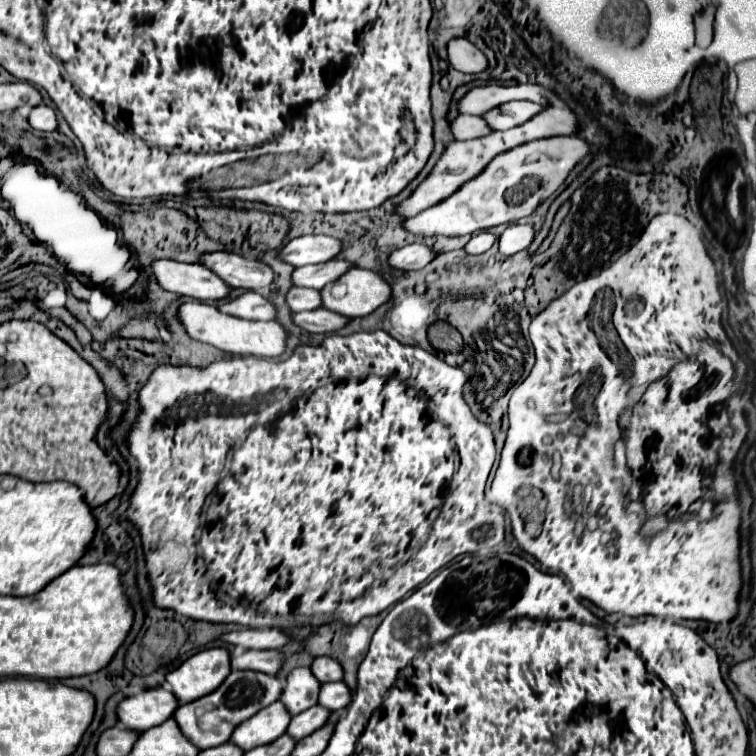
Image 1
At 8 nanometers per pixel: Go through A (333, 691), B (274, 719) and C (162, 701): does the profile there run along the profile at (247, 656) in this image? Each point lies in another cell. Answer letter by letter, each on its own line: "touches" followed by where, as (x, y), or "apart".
A: apart
B: apart
C: apart

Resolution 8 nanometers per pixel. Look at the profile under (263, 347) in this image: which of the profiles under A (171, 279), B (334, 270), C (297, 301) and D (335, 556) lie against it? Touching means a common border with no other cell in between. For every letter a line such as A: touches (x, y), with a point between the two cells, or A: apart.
A: touches (203, 300)
B: apart
C: apart
D: touches (253, 355)

